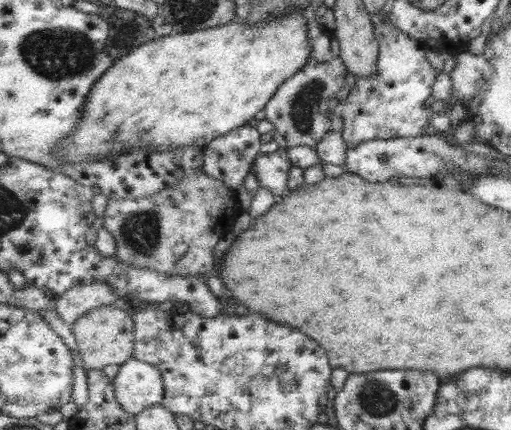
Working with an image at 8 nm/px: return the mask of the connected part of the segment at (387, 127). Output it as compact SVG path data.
M386 18L375 25L375 32L381 47L377 65L380 73L370 79L356 79L355 87L340 106L341 134L349 149L377 139L422 137L432 119L428 99L439 71L426 59L422 44Z

